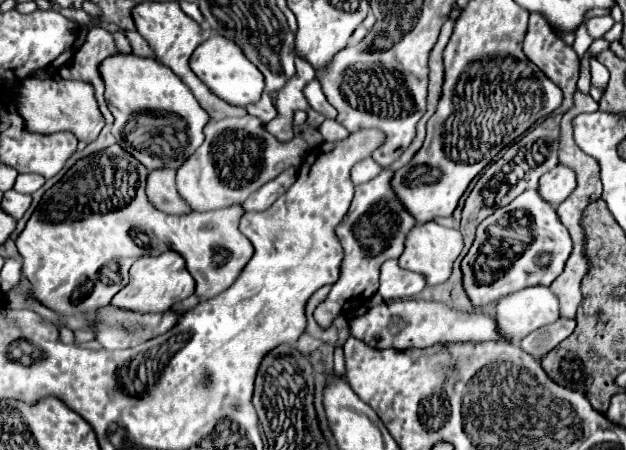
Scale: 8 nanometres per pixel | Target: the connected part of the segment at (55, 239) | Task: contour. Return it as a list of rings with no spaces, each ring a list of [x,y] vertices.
[[[114,144],[106,150],[100,150],[96,154],[78,160],[50,190],[44,192],[42,202],[32,212],[22,234],[16,238],[18,252],[24,258],[22,274],[26,274],[26,278],[32,284],[32,296],[40,304],[62,316],[96,312],[108,306],[110,300],[128,284],[130,266],[140,256],[146,254],[144,246],[150,246],[150,243],[168,244],[169,250],[180,250],[184,254],[188,270],[195,280],[195,293],[198,298],[202,300],[214,298],[226,288],[230,288],[254,254],[252,242],[238,230],[240,218],[244,216],[242,204],[210,212],[188,212],[188,214],[160,212],[146,198],[144,192],[146,172],[140,172],[134,164],[124,166],[122,160],[134,160],[134,156],[124,152],[124,148],[120,148],[118,144]]]

